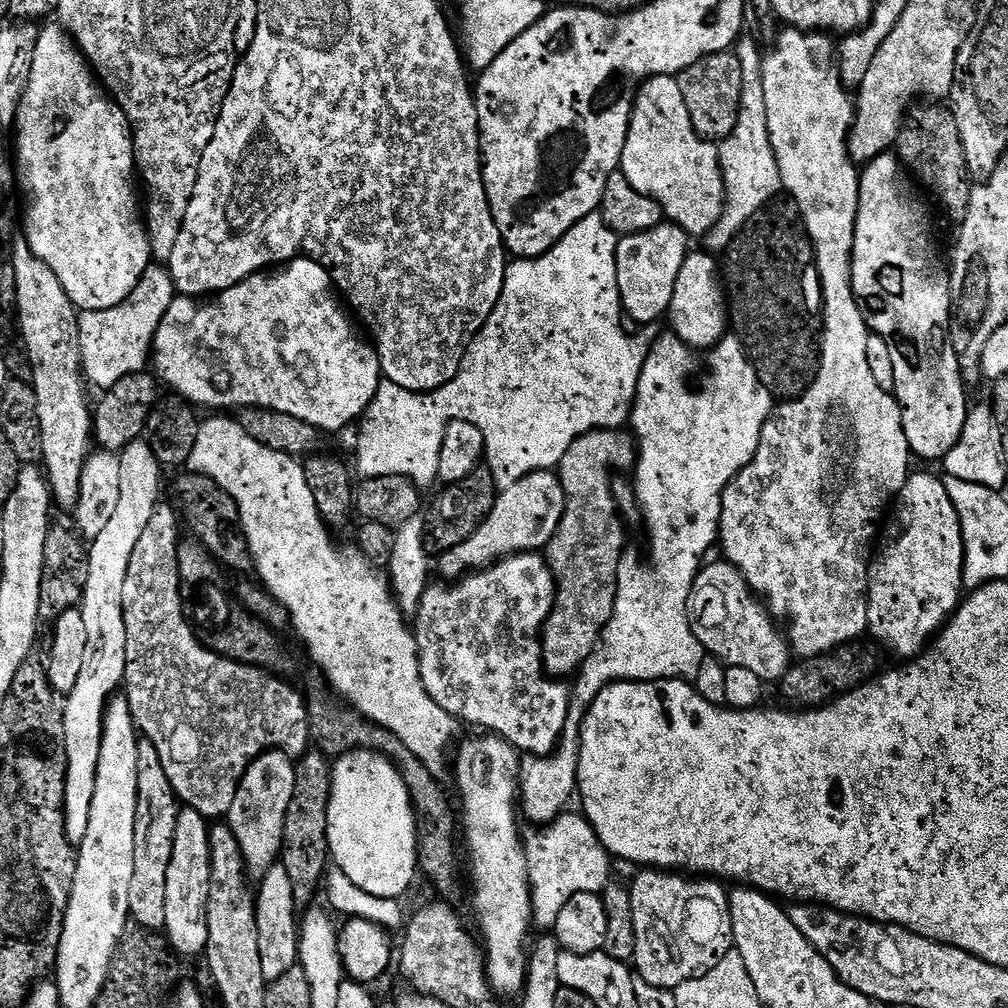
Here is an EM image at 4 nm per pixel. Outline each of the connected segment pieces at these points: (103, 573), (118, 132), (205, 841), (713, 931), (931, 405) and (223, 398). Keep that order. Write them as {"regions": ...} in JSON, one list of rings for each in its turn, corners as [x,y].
{"regions":[[[[147,439],[130,442],[119,453],[122,462],[122,495],[114,518],[110,518],[102,534],[91,541],[88,548],[88,581],[84,598],[79,605],[86,620],[86,656],[82,672],[72,692],[63,701],[64,737],[66,738],[66,834],[70,842],[79,846],[86,838],[86,826],[90,822],[90,806],[94,803],[94,784],[98,774],[98,754],[102,750],[104,712],[108,702],[121,691],[128,674],[128,635],[122,610],[122,589],[126,587],[126,570],[130,570],[130,558],[134,558],[134,546],[142,538],[142,530],[150,523],[160,500],[160,472],[162,465],[157,449]]],[[[48,22],[39,29],[40,37],[34,50],[34,66],[30,70],[30,82],[24,91],[24,97],[20,103],[20,109],[16,115],[14,133],[16,132],[16,144],[14,140],[14,163],[19,187],[28,195],[28,233],[26,239],[30,250],[54,274],[58,274],[58,282],[66,290],[73,304],[81,313],[97,312],[98,310],[110,310],[128,300],[130,294],[138,286],[138,282],[144,276],[144,272],[153,263],[152,247],[148,241],[148,230],[145,217],[142,215],[142,204],[136,201],[136,184],[134,177],[137,175],[136,147],[132,145],[132,126],[128,123],[128,115],[124,113],[115,100],[106,95],[105,89],[98,83],[85,55],[76,47],[75,40],[64,31],[59,22]]],[[[181,807],[174,826],[174,854],[170,854],[170,870],[166,870],[166,933],[173,952],[181,957],[196,956],[205,951],[210,938],[208,903],[212,855],[208,837],[209,821],[198,810]]],[[[648,868],[637,872],[640,873],[637,874],[636,881],[630,884],[630,891],[636,931],[634,968],[639,979],[650,982],[650,986],[675,990],[678,986],[697,980],[714,970],[714,966],[718,966],[718,962],[722,962],[722,958],[726,958],[726,954],[734,948],[729,893],[725,885],[712,878],[693,878],[676,870]]],[[[885,154],[874,158],[869,164],[863,165],[860,172],[860,193],[858,194],[858,218],[856,219],[856,233],[854,234],[854,246],[852,247],[852,289],[856,295],[856,301],[860,304],[860,309],[864,315],[864,320],[868,323],[869,329],[875,335],[884,339],[886,346],[890,346],[890,359],[894,362],[894,395],[902,410],[902,426],[906,432],[906,440],[909,451],[924,460],[941,461],[946,454],[954,448],[961,437],[962,430],[966,426],[966,418],[970,411],[966,385],[958,358],[954,354],[952,345],[952,282],[949,269],[940,261],[940,252],[936,249],[936,236],[932,233],[932,216],[928,213],[926,205],[920,201],[921,189],[914,183],[913,177],[909,175],[903,164],[900,163],[899,155]]],[[[297,258],[291,261],[283,270],[277,272],[280,272],[277,276],[274,274],[275,271],[272,270],[258,272],[256,275],[246,278],[240,284],[226,289],[225,292],[213,295],[211,298],[200,299],[191,296],[180,296],[173,300],[166,318],[160,324],[159,331],[156,332],[154,341],[154,368],[156,364],[157,369],[155,368],[155,371],[158,373],[159,379],[167,387],[169,384],[172,387],[169,389],[175,395],[187,400],[193,406],[199,406],[201,409],[203,409],[202,407],[216,408],[212,410],[269,408],[282,414],[294,414],[294,418],[302,418],[302,422],[310,422],[310,426],[320,429],[321,433],[324,434],[336,432],[339,428],[346,427],[347,424],[353,423],[352,425],[355,425],[370,406],[370,402],[374,398],[382,379],[380,359],[375,347],[367,339],[364,341],[356,333],[356,328],[352,325],[353,317],[346,311],[345,305],[333,285],[332,275],[321,264],[316,264],[313,260],[307,258]]]]}

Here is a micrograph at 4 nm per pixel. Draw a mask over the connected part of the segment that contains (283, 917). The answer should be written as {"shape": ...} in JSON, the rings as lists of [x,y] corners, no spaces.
{"shape":[[[277,862],[258,882],[256,921],[258,922],[258,951],[262,957],[262,974],[265,981],[282,978],[286,970],[297,967],[300,959],[301,921],[296,918],[298,905],[294,898],[294,882],[286,874],[286,866]]]}

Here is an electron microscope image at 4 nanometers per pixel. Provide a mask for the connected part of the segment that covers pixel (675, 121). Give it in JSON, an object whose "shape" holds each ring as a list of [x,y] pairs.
{"shape":[[[654,76],[645,80],[636,93],[636,102],[632,105],[632,121],[628,127],[628,141],[620,159],[619,171],[642,194],[657,200],[664,208],[664,215],[671,223],[677,224],[689,237],[704,238],[708,226],[716,220],[720,210],[720,150],[711,140],[703,140],[690,122],[690,110],[682,102],[682,90],[679,79],[671,76]]]}

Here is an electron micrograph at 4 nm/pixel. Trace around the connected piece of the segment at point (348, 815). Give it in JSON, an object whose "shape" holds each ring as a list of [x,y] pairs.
{"shape":[[[356,748],[353,752],[346,752],[332,765],[332,797],[330,798],[330,810],[328,811],[328,850],[334,864],[341,868],[366,894],[374,894],[378,898],[394,900],[403,897],[403,892],[412,884],[412,879],[418,876],[418,837],[416,834],[416,811],[412,808],[412,798],[408,793],[408,786],[399,768],[381,752],[372,752],[369,748]]]}

